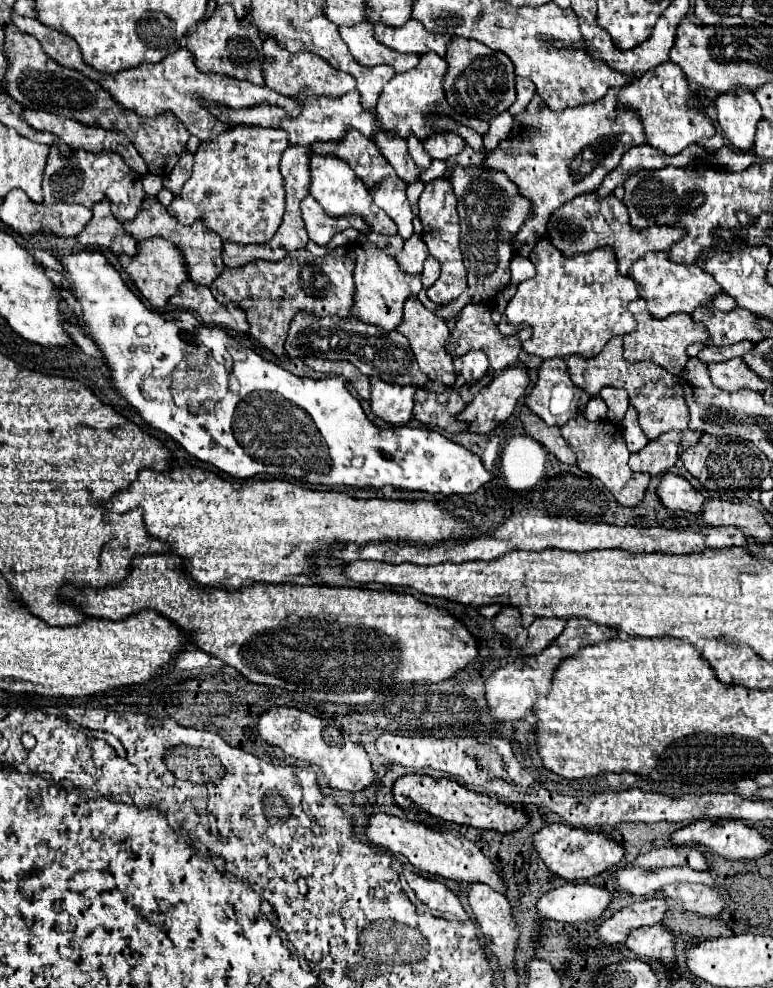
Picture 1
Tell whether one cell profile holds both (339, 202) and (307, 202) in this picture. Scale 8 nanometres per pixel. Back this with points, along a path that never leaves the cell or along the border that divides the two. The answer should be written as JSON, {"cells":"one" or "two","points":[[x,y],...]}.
{"cells":"two","points":[[309,194],[332,217],[347,214],[361,215],[369,223],[371,232]]}

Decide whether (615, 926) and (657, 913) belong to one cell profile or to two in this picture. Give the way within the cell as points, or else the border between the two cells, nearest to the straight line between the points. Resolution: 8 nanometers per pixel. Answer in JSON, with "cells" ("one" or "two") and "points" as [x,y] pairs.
{"cells":"one","points":[[636,919]]}

